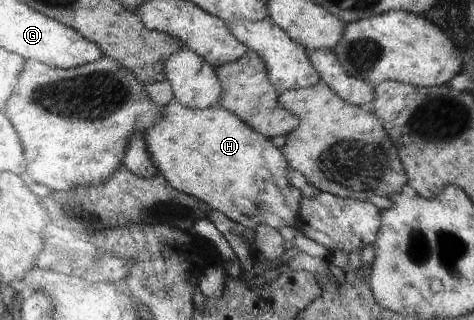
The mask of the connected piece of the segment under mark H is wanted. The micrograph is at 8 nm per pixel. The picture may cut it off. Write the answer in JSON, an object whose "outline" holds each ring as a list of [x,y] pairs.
{"outline":[[[171,101],[164,106],[162,111],[160,111],[160,119],[158,119],[158,123],[154,125],[154,129],[146,135],[145,142],[146,145],[148,145],[148,153],[150,153],[152,161],[156,163],[158,171],[168,179],[168,183],[174,189],[196,197],[196,199],[206,203],[210,209],[216,209],[217,211],[220,211],[220,213],[224,213],[224,215],[226,215],[228,219],[234,221],[234,223],[238,223],[238,225],[242,225],[242,227],[246,227],[246,229],[254,230],[255,227],[260,224],[279,229],[282,227],[295,226],[296,223],[300,221],[300,200],[302,193],[288,181],[287,176],[289,166],[286,157],[282,157],[282,155],[284,155],[282,149],[276,149],[276,147],[274,147],[274,151],[272,151],[273,146],[271,139],[264,137],[262,133],[258,133],[258,131],[254,131],[254,129],[250,129],[248,123],[244,123],[240,117],[232,115],[232,112],[222,108],[220,105],[214,105],[212,107],[207,107],[206,109],[194,109],[184,107],[176,101]]]}

